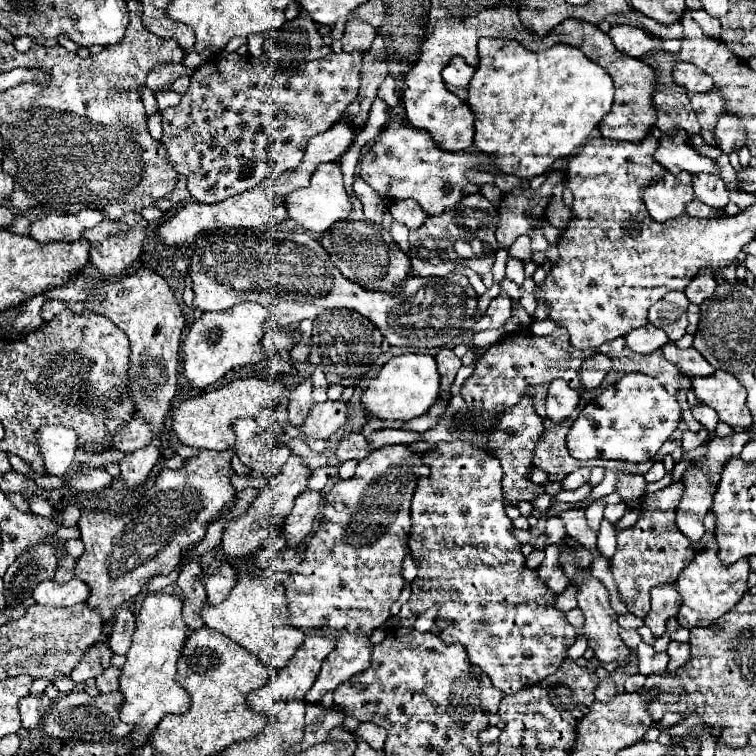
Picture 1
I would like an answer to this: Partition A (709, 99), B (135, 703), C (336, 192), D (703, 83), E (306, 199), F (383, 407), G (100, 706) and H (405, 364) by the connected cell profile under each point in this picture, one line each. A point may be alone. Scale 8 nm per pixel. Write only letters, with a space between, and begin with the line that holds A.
A
B
C E
D
F H
G

